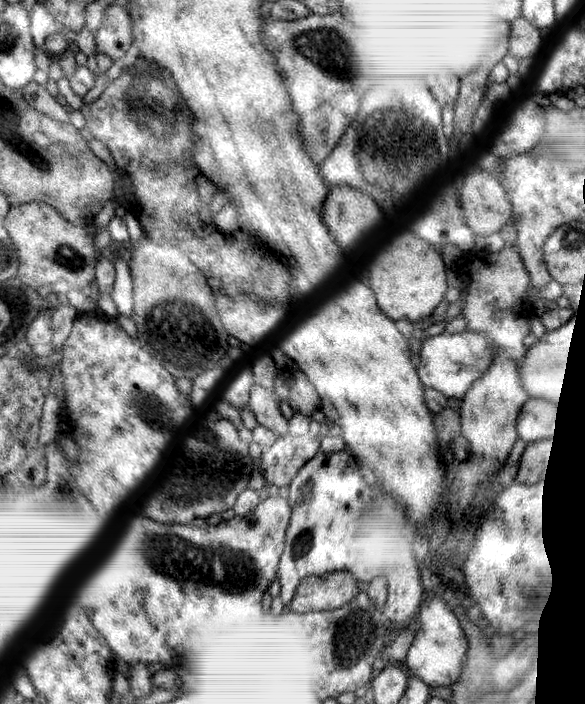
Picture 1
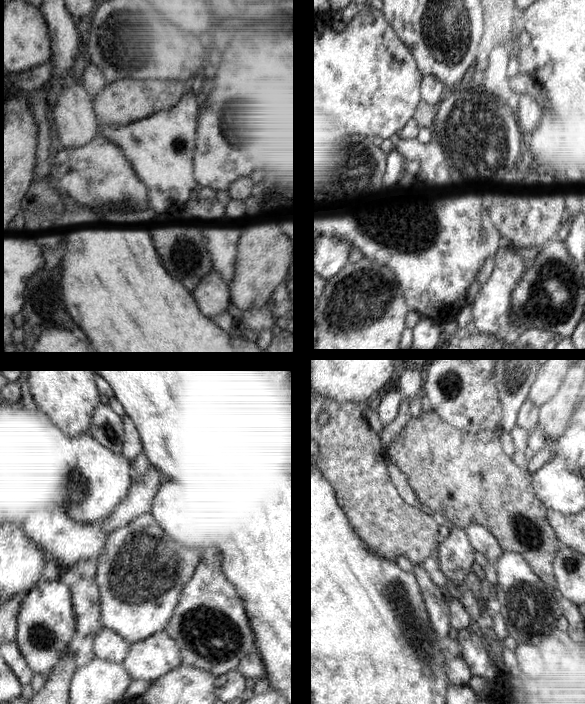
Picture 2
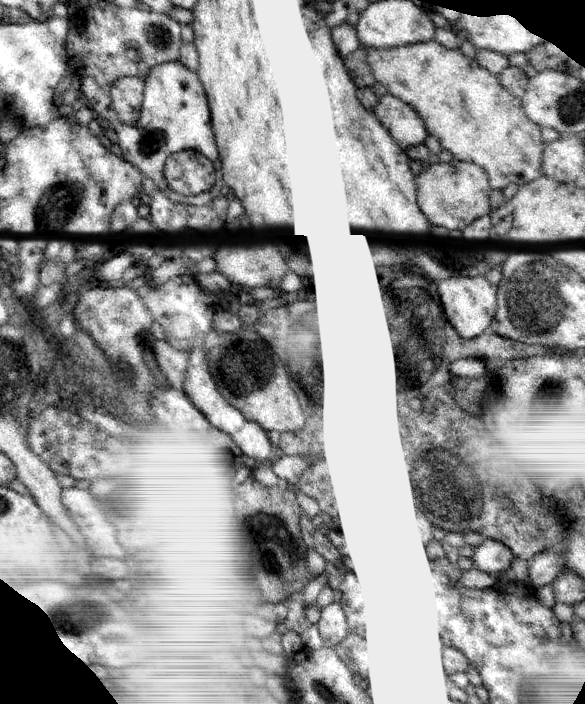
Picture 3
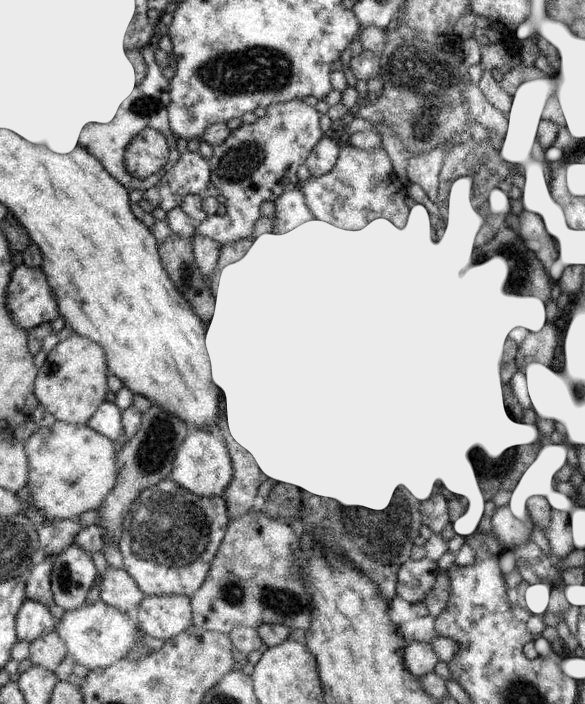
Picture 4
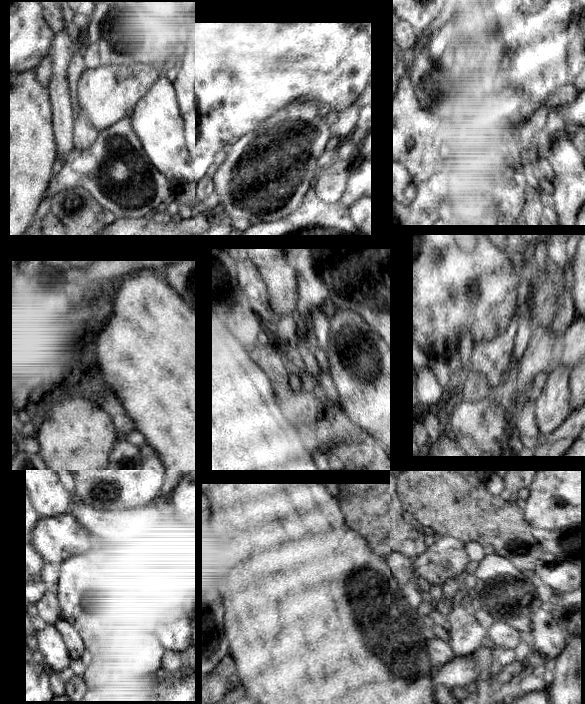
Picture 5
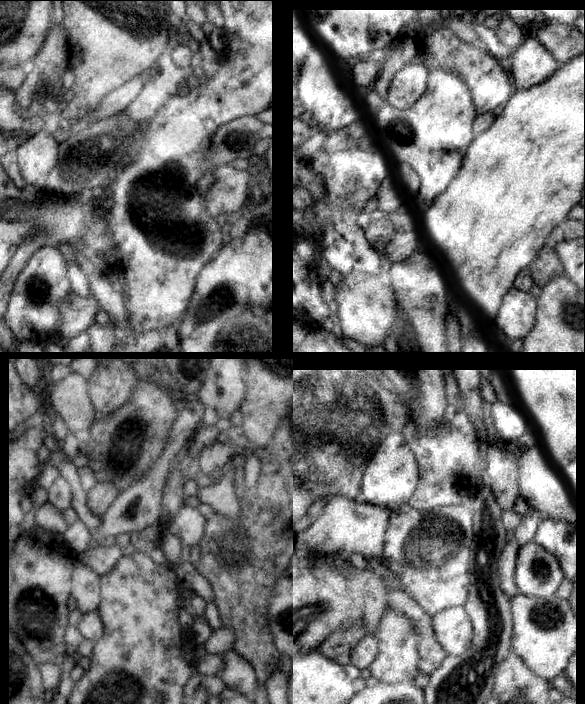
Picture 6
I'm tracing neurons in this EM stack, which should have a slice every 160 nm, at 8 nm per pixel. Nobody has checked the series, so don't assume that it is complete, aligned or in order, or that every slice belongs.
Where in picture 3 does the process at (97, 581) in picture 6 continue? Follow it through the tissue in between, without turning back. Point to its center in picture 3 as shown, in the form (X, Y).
(359, 655)

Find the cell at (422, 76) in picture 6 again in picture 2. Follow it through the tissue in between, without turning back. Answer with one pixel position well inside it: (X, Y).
(126, 102)

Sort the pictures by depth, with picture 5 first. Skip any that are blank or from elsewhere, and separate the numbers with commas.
5, 2, 1, 4, 3, 6

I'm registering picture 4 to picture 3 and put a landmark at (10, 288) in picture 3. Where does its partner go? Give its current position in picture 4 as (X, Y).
(367, 86)

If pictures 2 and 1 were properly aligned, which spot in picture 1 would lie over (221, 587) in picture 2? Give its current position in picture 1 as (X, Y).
(325, 103)

